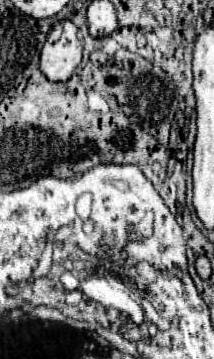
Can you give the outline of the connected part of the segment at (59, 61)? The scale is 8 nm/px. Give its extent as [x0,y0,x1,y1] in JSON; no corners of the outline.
[40,20,82,82]

